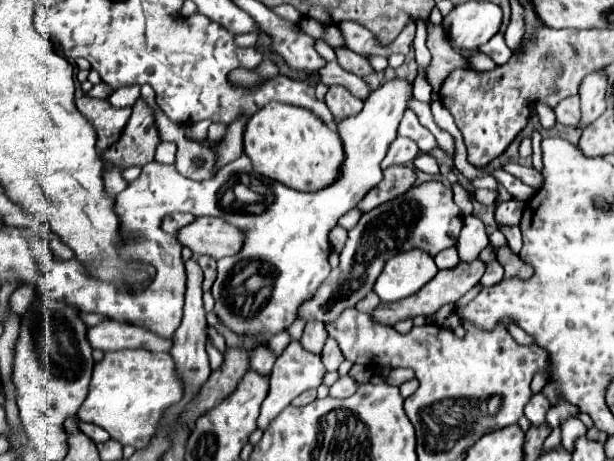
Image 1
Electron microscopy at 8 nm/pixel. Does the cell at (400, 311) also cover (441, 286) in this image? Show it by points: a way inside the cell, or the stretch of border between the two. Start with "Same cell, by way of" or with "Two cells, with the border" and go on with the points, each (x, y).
Same cell, by way of (421, 300)

